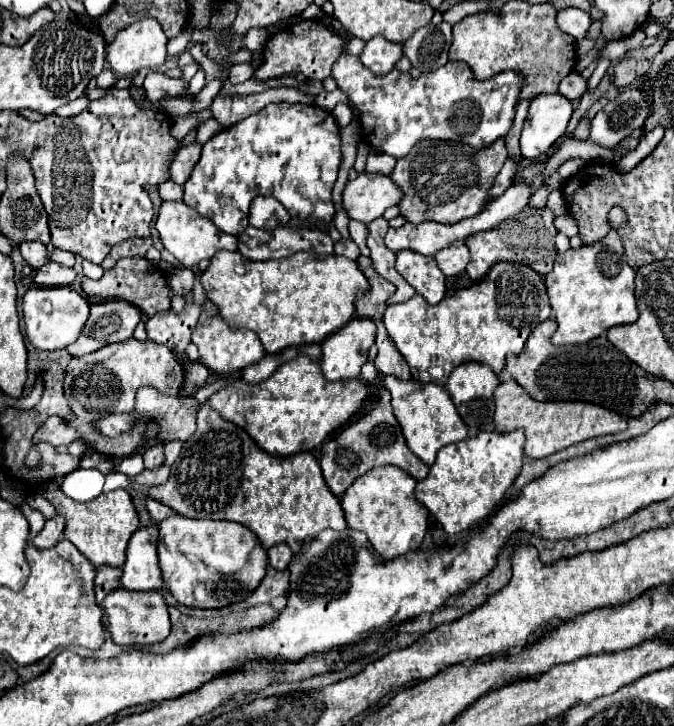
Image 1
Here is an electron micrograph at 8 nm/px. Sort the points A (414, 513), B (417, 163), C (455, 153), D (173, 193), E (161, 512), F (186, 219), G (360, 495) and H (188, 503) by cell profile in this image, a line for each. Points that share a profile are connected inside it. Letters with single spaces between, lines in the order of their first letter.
A G
B C
D
E
F
H

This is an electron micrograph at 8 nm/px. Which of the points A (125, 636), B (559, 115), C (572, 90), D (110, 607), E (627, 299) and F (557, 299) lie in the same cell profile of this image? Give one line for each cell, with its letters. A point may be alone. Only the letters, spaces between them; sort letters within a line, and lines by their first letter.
A D
B
C
E F

